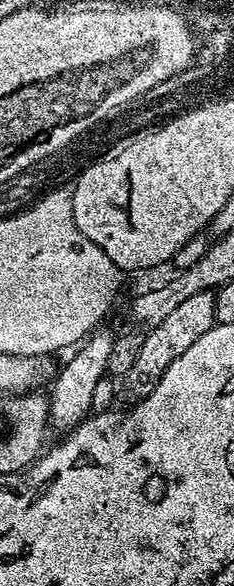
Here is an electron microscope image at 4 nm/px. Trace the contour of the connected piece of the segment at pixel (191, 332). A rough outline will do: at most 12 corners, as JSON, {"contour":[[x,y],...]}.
{"contour":[[213,290],[145,331],[117,397],[147,398],[215,324]]}

